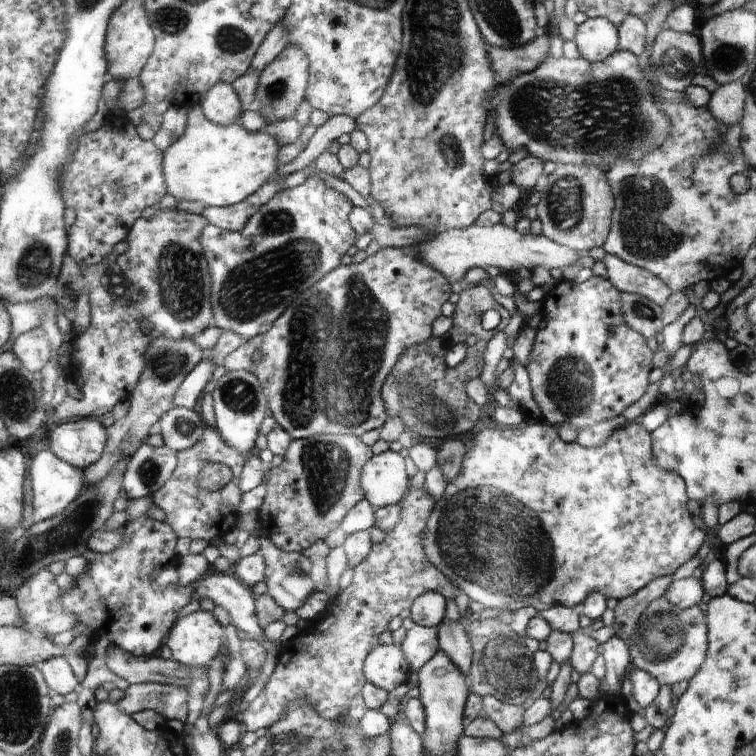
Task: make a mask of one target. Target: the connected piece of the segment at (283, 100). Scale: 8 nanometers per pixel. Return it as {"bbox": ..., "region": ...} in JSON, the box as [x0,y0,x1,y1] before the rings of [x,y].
{"bbox":[254,46,309,123],"region":[[[287,46],[264,70],[256,88],[256,103],[254,108],[265,118],[267,123],[291,119],[296,116],[300,104],[306,98],[306,89],[309,88],[309,56],[304,50],[296,46]]]}

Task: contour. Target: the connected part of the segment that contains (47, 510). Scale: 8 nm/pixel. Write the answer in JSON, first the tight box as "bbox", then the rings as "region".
{"bbox":[31,448,84,520],"region":[[[51,448],[42,450],[31,462],[32,488],[36,491],[36,508],[45,520],[68,509],[84,488],[83,470],[64,462]]]}

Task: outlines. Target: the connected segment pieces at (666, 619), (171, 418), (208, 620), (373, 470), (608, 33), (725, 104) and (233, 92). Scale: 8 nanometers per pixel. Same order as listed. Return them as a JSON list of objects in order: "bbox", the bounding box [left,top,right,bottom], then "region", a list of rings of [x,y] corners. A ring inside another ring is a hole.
[{"bbox":[626,595,709,686],"region":[[[662,595],[640,614],[634,633],[626,643],[631,650],[633,668],[648,672],[662,686],[674,686],[676,682],[696,676],[708,656],[709,635],[705,612],[698,605],[687,609],[672,606]]]},{"bbox":[159,408,204,452],"region":[[[186,408],[170,409],[166,418],[159,421],[164,442],[176,452],[194,446],[204,436],[204,424],[200,416]]]},{"bbox":[166,610,224,667],"region":[[[198,610],[178,618],[166,644],[176,662],[208,667],[224,641],[222,625],[211,612]]]},{"bbox":[361,449,408,511],"region":[[[389,449],[366,461],[361,472],[361,487],[375,511],[399,504],[408,490],[408,476],[400,453]]]},{"bbox":[573,18,619,62],"region":[[[587,18],[577,25],[573,41],[580,57],[588,62],[598,62],[618,49],[619,32],[606,18]]]},{"bbox":[707,79,745,124],"region":[[[740,79],[721,84],[710,96],[707,109],[724,124],[740,124],[744,114],[745,92]]]},{"bbox":[201,82,242,126],"region":[[[220,82],[206,93],[201,102],[205,117],[218,126],[232,126],[241,124],[242,104],[239,91],[231,84]]]}]

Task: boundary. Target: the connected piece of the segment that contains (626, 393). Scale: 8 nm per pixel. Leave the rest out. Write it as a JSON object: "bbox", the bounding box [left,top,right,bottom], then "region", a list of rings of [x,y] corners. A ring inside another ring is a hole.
{"bbox":[525,275,652,430],"region":[[[593,275],[580,284],[568,281],[567,279],[560,280],[557,284],[554,284],[551,290],[544,296],[542,303],[542,316],[546,320],[546,327],[539,329],[535,334],[532,352],[530,352],[530,356],[528,356],[528,364],[526,364],[525,367],[528,372],[534,400],[539,406],[544,420],[557,428],[568,426],[575,430],[584,429],[596,424],[596,422],[600,422],[600,420],[610,420],[610,418],[618,416],[624,408],[628,408],[630,404],[634,404],[636,400],[642,398],[642,394],[644,394],[646,388],[648,388],[648,374],[650,374],[650,370],[652,370],[652,350],[646,346],[646,340],[644,340],[645,336],[638,334],[637,331],[632,330],[632,328],[624,322],[624,318],[622,318],[620,291],[617,290],[617,287],[615,287],[608,278]]]}

